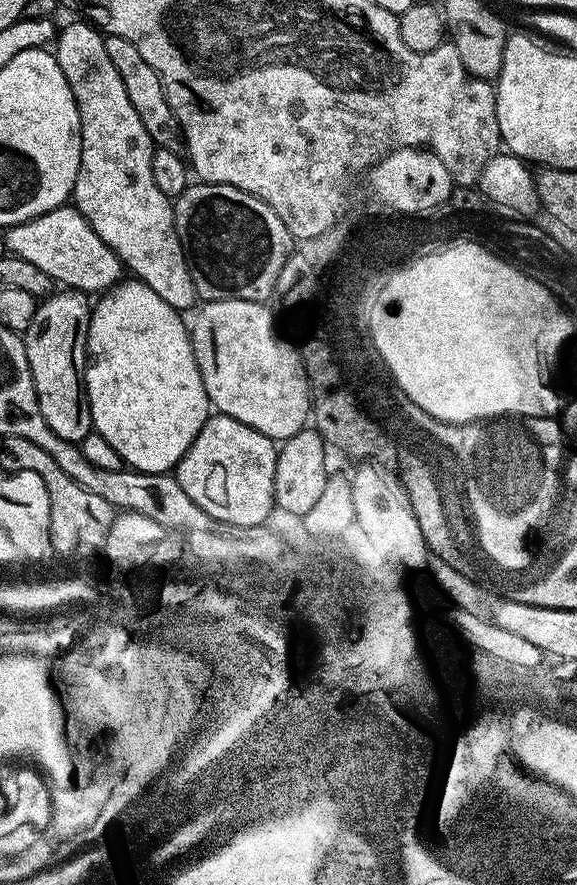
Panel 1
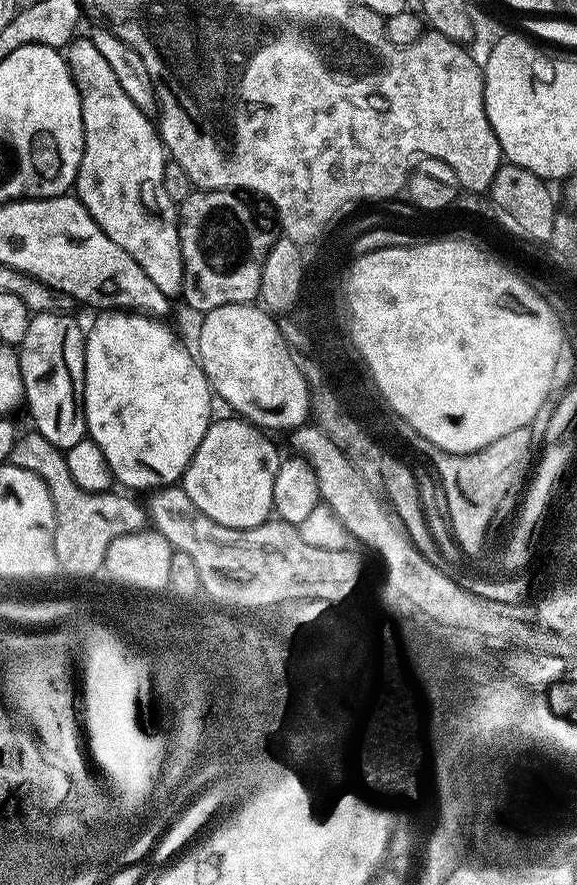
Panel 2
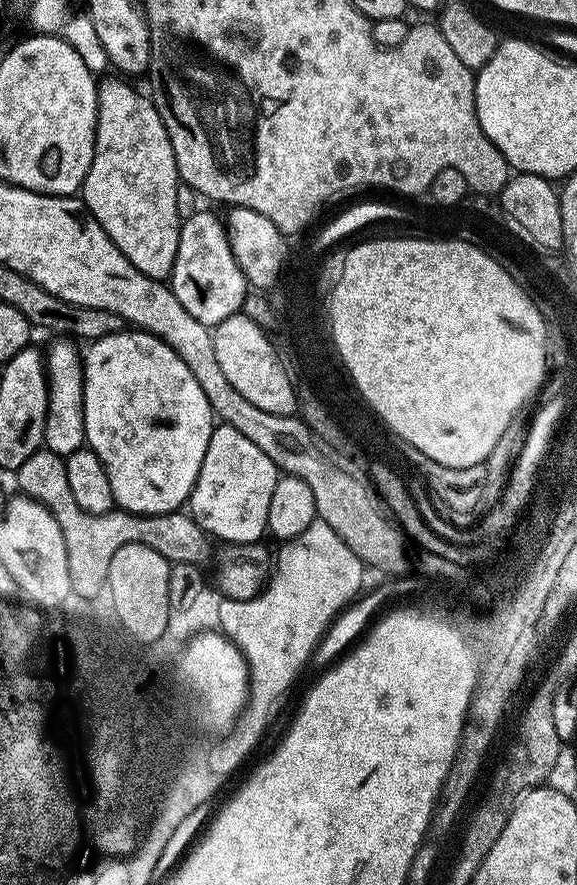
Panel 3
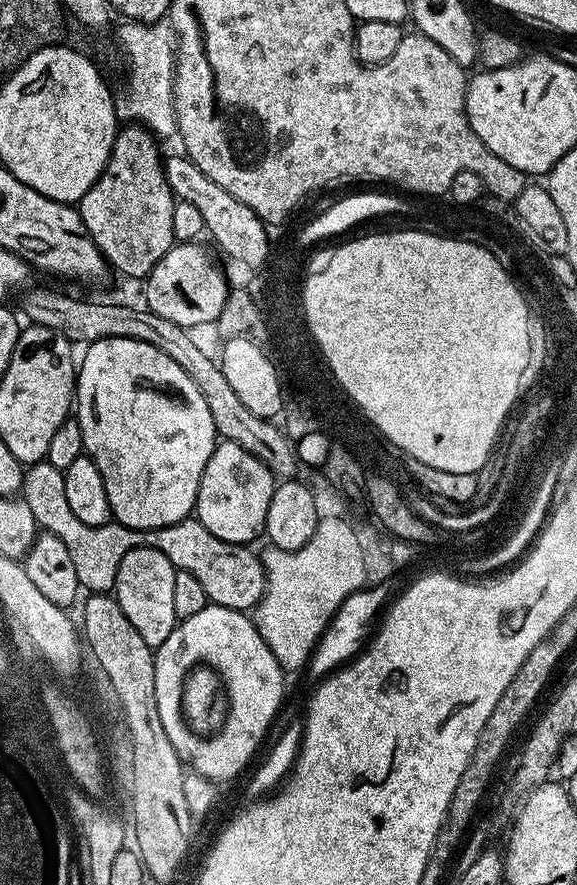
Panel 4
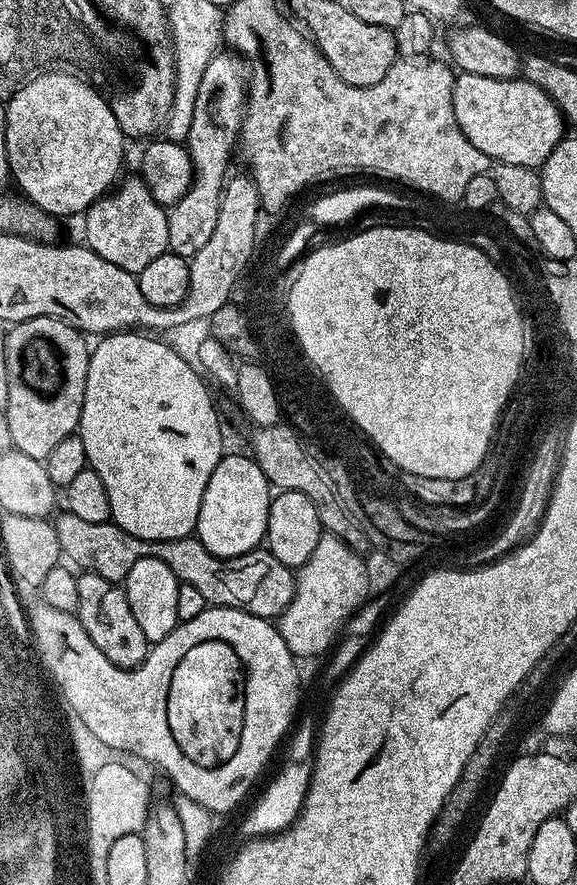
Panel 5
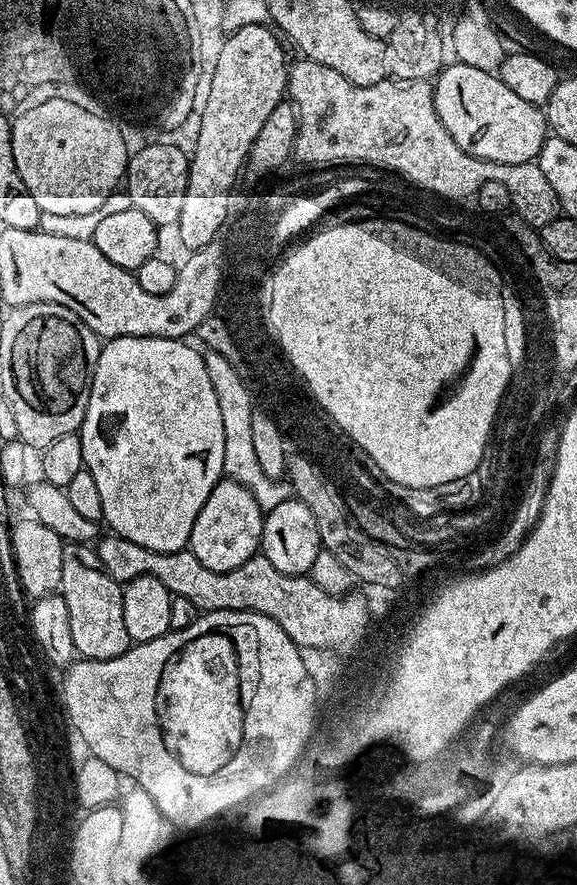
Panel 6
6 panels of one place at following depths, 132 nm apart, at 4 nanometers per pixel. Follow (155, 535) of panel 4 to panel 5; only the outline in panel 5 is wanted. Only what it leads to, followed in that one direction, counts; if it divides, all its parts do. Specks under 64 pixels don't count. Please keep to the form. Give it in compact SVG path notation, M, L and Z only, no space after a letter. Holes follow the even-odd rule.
M67 510L61 511L55 517L54 527L61 553L67 559L69 556L77 564L77 569L96 572L113 582L123 582L130 566L134 566L138 558L158 558L158 562L166 562L166 566L174 570L180 583L195 586L202 593L202 598L208 600L209 605L237 608L252 616L265 618L280 617L292 601L296 589L293 569L278 562L278 558L274 558L274 554L267 550L247 552L229 560L220 560L210 554L200 540L192 536L184 536L181 540L143 540L111 522L82 522L78 514Z

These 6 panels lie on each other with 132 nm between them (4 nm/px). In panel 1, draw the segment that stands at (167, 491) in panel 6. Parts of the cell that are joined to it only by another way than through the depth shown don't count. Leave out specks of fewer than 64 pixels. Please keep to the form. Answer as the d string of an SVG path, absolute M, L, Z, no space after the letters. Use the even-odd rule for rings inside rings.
M128 278L128 281L126 280L113 284L107 292L97 299L100 300L97 304L95 301L94 307L90 312L86 367L84 369L84 388L88 392L88 405L92 415L92 426L95 432L102 434L102 438L106 438L106 442L110 442L110 446L114 446L114 450L120 455L121 461L127 467L134 468L138 472L171 473L186 454L186 450L194 442L196 435L202 430L204 423L207 422L210 415L210 401L204 389L202 374L196 365L196 355L192 349L190 328L186 320L184 324L185 317L166 302L162 302L162 298L158 298L158 294L154 294L154 290L150 290L150 286L146 286L141 280L135 278Z

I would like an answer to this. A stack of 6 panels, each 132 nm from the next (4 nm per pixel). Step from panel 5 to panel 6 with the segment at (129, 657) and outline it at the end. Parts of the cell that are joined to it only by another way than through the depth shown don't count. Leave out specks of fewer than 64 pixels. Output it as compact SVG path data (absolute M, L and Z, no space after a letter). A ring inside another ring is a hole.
M65 543L58 595L66 602L73 646L83 659L113 660L127 652L133 643L130 634L126 634L126 622L122 618L123 593L121 581L100 567L95 547Z

